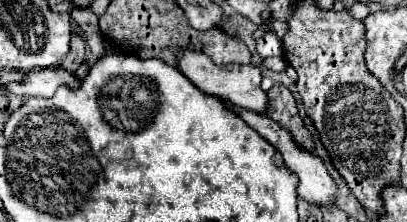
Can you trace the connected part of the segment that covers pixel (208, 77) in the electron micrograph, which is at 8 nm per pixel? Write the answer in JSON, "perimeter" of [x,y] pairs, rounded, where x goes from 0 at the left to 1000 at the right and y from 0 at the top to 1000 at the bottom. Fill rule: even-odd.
{"perimeter":[[[457,230],[442,248],[437,311],[501,419],[565,455],[595,491],[614,491],[629,509],[654,509],[658,437],[639,401],[639,302],[629,293],[531,293],[511,248],[496,230]]]}

